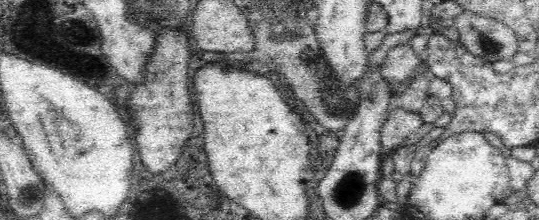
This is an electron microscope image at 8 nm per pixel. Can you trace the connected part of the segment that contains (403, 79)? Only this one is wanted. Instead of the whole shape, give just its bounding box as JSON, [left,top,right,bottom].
[380,44,423,94]

